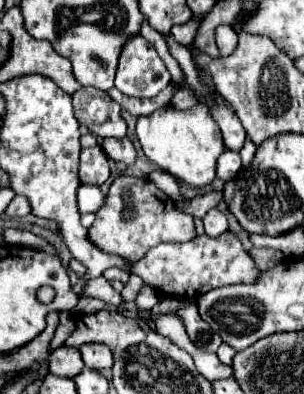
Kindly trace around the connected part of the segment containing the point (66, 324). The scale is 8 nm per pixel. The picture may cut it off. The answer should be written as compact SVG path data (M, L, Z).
M60 312L60 324L58 324L56 332L54 332L54 338L50 340L50 352L52 352L54 348L62 346L62 344L64 344L64 340L72 334L72 330L74 330L72 314L70 314L70 312Z

